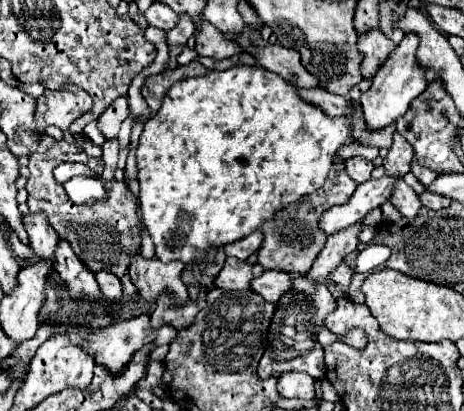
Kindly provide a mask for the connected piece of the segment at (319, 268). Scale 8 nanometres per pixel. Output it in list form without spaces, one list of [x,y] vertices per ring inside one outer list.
[[[358,221],[356,225],[352,225],[352,227],[348,227],[348,229],[342,229],[340,233],[330,235],[328,241],[326,241],[326,247],[320,251],[318,259],[314,261],[314,265],[312,265],[310,273],[308,273],[308,277],[314,279],[314,281],[318,281],[318,283],[324,283],[324,279],[328,277],[328,273],[330,273],[332,269],[336,269],[338,263],[340,263],[348,253],[352,253],[352,251],[358,247],[358,243],[360,243],[360,241],[358,241],[358,235],[360,235],[362,227],[364,227],[364,223]]]

